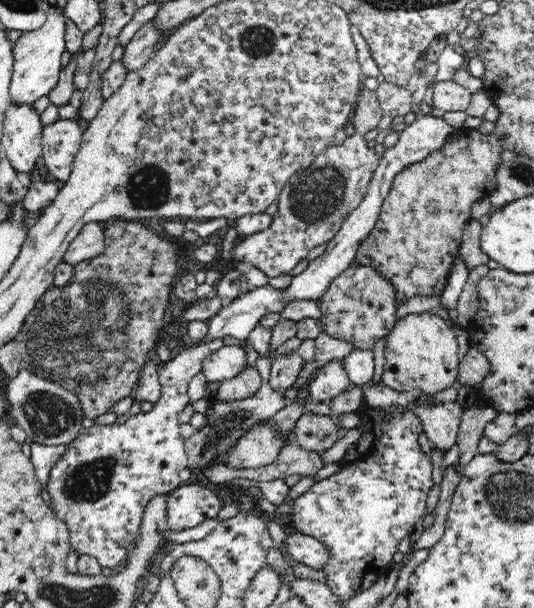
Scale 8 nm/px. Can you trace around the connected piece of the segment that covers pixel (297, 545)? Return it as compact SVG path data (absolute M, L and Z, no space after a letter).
M292 533L286 537L286 550L296 562L320 570L330 560L330 549L322 541L302 533Z

